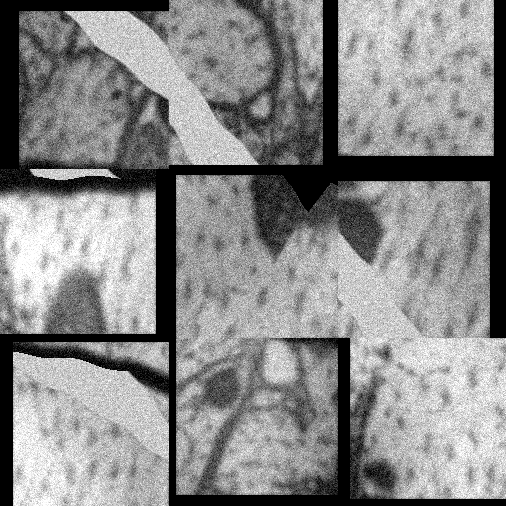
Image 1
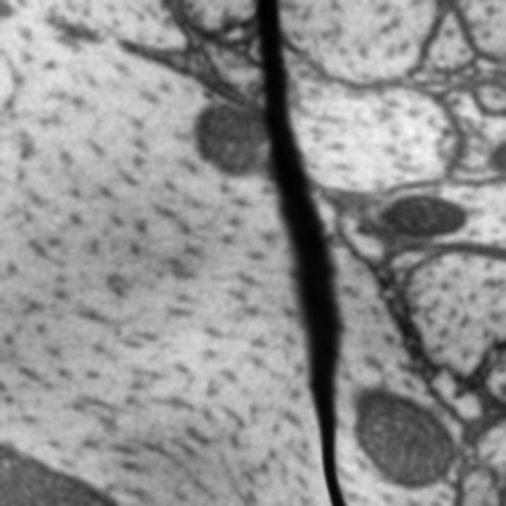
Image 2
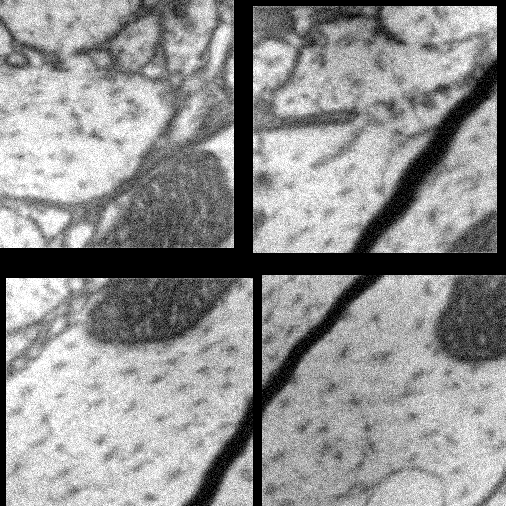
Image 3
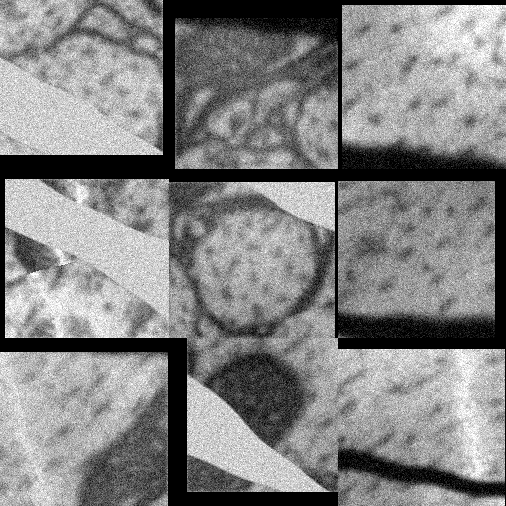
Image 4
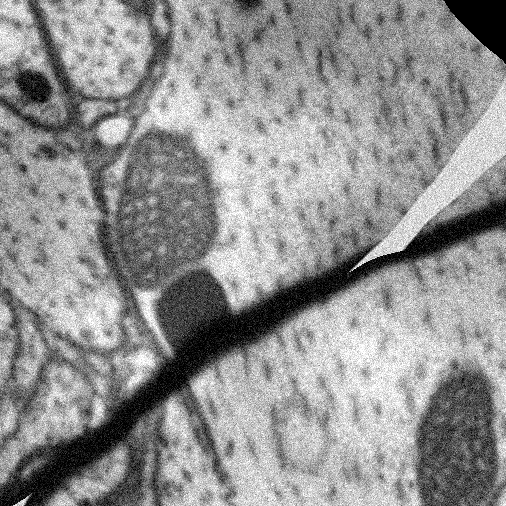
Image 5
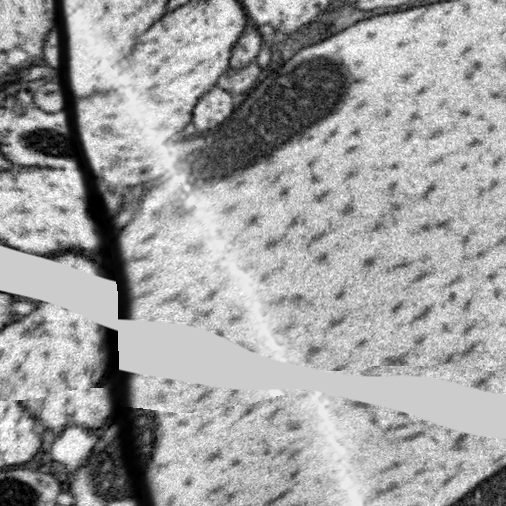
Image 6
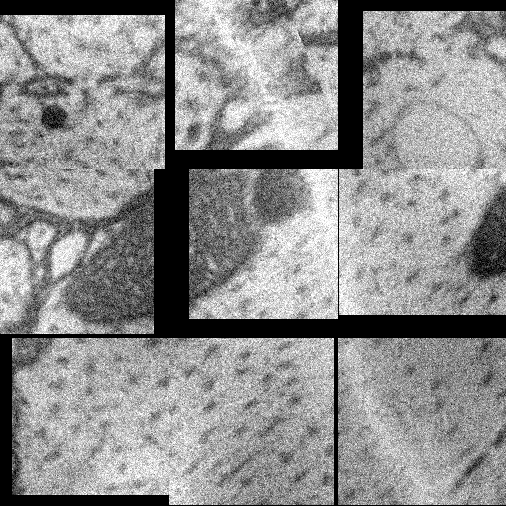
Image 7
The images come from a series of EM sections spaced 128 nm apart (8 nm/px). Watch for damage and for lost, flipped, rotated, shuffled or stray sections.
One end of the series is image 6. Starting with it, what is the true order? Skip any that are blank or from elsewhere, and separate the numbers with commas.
6, 4, 2, 1, 5, 7, 3

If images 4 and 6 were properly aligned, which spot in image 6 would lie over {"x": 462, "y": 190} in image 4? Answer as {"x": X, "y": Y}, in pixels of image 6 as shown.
{"x": 472, "y": 307}

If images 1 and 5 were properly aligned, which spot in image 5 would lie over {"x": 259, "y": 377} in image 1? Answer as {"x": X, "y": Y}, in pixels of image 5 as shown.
{"x": 102, "y": 130}

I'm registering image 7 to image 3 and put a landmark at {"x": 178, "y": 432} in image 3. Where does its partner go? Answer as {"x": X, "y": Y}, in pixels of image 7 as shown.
{"x": 172, "y": 437}

